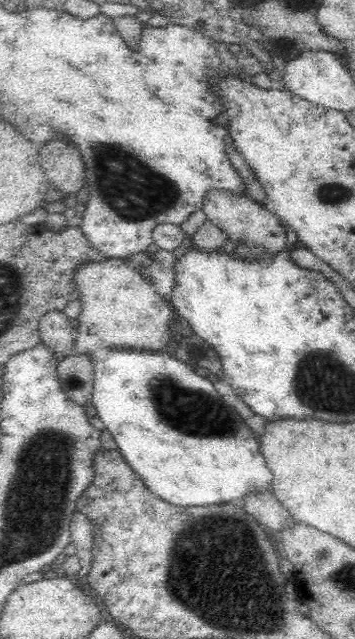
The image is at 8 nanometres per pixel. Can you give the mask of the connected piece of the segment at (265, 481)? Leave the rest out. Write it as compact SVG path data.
M111 350L94 358L93 368L95 382L92 397L89 400L89 409L105 423L127 464L139 474L145 486L153 494L157 494L159 498L163 498L165 502L169 502L173 506L211 506L211 504L221 504L221 502L240 504L242 498L247 495L272 492L272 472L266 465L265 457L260 449L259 438L255 437L251 428L247 428L241 422L241 415L235 412L233 406L225 402L217 389L213 387L213 383L206 377L195 373L187 362L180 361L175 355L171 357L161 351Z

